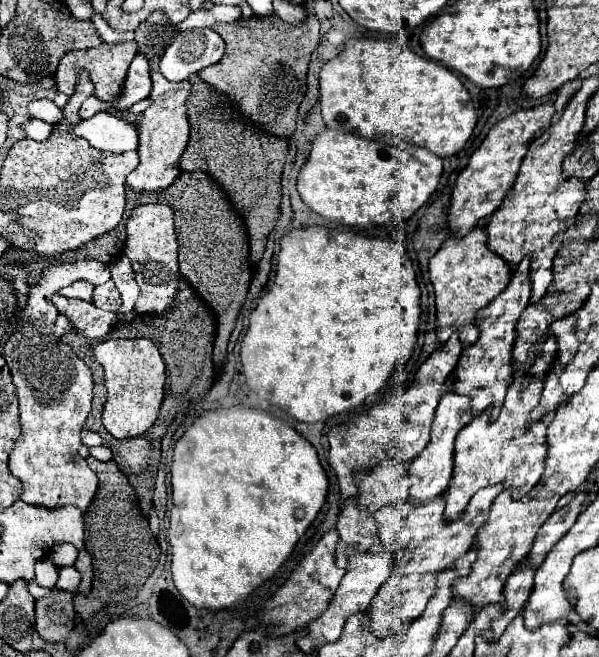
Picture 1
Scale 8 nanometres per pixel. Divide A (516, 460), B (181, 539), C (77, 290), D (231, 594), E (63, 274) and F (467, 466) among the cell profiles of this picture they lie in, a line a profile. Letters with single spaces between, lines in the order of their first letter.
A F
B D
C
E

